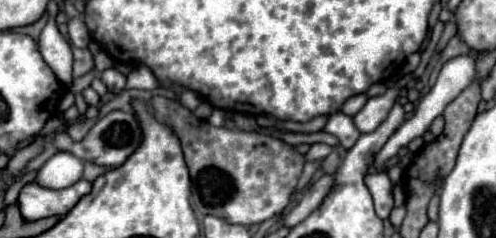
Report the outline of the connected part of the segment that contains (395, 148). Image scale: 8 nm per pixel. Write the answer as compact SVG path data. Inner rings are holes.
M460 55L460 57L450 59L450 61L442 67L436 85L420 99L414 117L412 117L412 119L406 119L406 121L394 131L394 135L386 141L386 145L376 153L376 157L374 157L374 167L376 167L376 171L382 171L382 169L384 169L384 163L386 163L388 159L396 157L396 153L398 153L402 147L406 147L414 137L424 135L426 129L430 127L430 123L432 123L438 115L442 115L444 107L446 107L452 99L456 99L458 93L462 93L470 83L474 83L474 79L476 79L476 61L474 61L472 55Z

